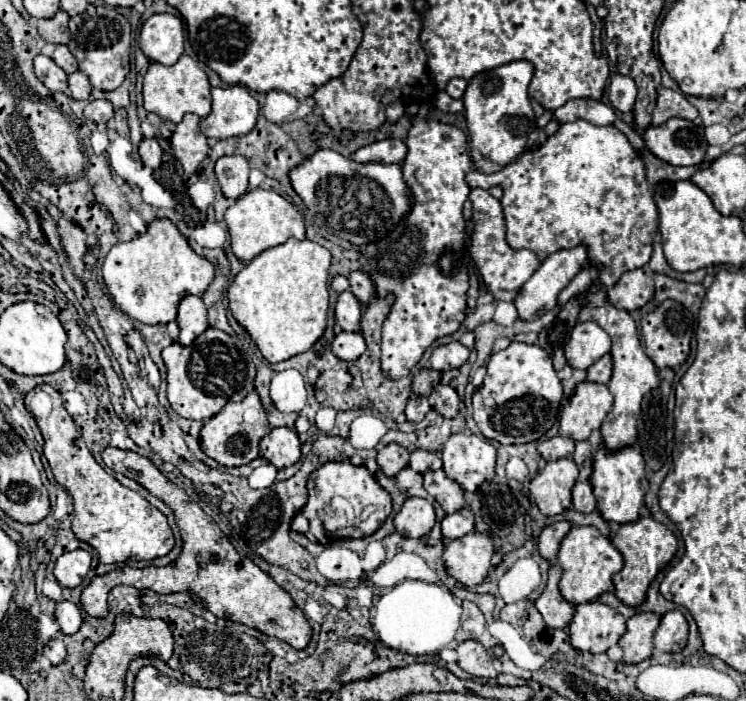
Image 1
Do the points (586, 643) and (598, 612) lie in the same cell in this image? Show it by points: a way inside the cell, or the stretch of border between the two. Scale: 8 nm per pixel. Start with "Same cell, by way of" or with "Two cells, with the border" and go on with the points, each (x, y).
Same cell, by way of (591, 626)

